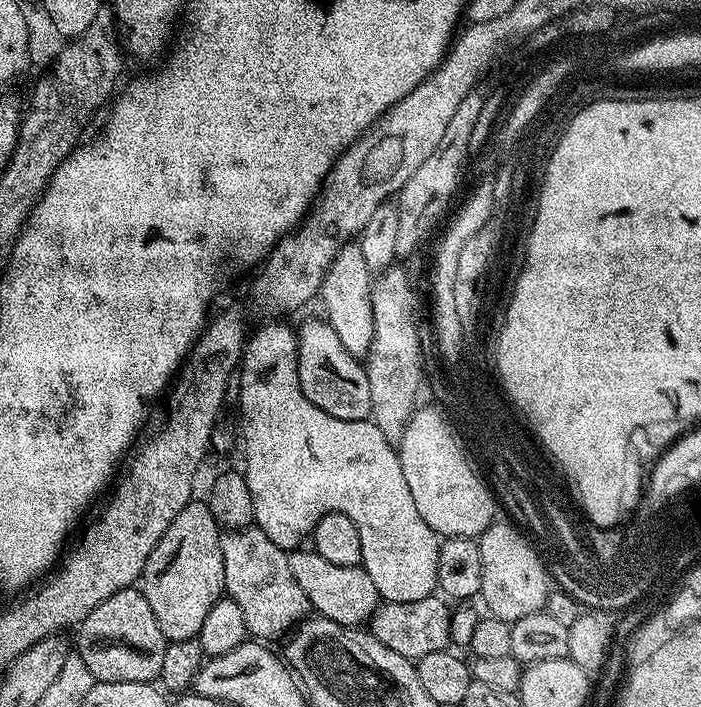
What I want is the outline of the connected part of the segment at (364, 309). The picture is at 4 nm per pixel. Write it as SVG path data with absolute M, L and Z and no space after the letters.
M345 243L325 274L318 295L319 302L324 303L323 315L326 322L332 327L334 334L338 334L348 353L357 358L367 357L374 340L373 279L374 274L366 266L366 257L362 254L359 243Z

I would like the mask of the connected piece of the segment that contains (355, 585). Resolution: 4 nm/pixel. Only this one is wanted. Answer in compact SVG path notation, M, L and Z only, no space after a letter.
M292 550L288 552L290 574L294 574L294 582L302 586L302 594L306 594L309 605L327 620L345 624L347 628L355 628L371 621L372 613L378 607L376 600L376 584L364 566L334 566L334 562L326 562L322 554L315 550Z

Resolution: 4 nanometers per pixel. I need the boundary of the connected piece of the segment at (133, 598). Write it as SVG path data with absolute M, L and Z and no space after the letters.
M133 586L123 588L118 594L110 594L106 602L94 606L80 625L74 640L74 652L86 662L86 667L96 682L142 682L155 681L162 670L162 654L165 639L150 602L143 591Z

